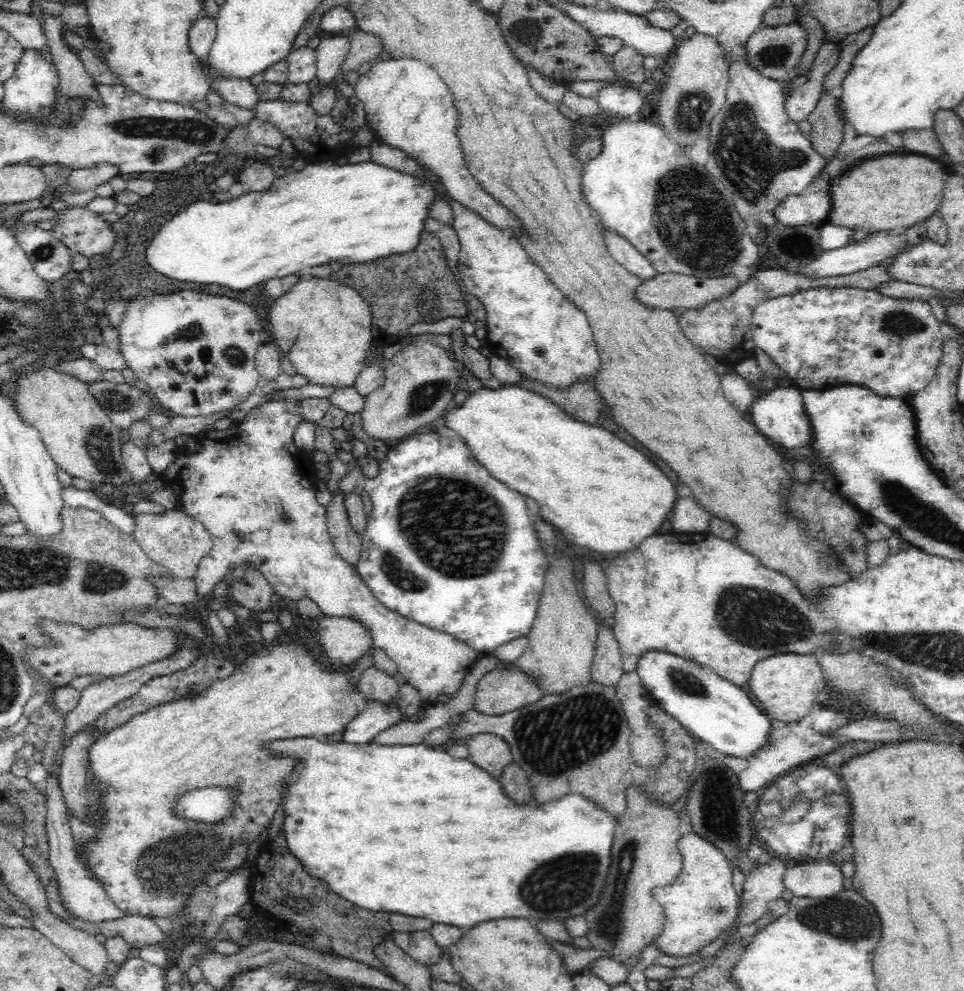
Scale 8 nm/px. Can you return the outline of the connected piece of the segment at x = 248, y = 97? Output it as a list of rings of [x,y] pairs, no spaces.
[[[215,77],[210,92],[216,93],[223,101],[245,109],[254,110],[258,106],[256,88],[248,79]]]

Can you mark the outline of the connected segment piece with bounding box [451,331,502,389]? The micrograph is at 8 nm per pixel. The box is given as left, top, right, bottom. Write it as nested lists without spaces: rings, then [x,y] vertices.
[[[462,331],[453,334],[453,350],[451,357],[458,366],[464,366],[472,370],[473,375],[483,384],[484,387],[497,389],[502,387],[502,383],[494,377],[490,370],[490,361],[485,350],[476,350],[466,345]]]

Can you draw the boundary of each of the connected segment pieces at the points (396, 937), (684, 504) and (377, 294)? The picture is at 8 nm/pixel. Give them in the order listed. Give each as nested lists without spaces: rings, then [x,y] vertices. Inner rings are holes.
[[[393,931],[391,934],[392,942],[408,956],[416,959],[419,963],[433,965],[443,953],[433,939],[429,931],[414,931],[403,933]]]
[[[678,498],[672,510],[672,533],[706,533],[710,517],[713,514],[704,512],[692,498]]]
[[[422,230],[420,242],[406,254],[410,256],[390,256],[390,260],[378,260],[378,264],[345,264],[339,269],[340,272],[331,273],[332,278],[354,288],[371,306],[371,332],[373,340],[381,347],[399,342],[403,336],[406,336],[409,326],[427,319],[415,304],[419,292],[426,287],[430,287],[440,301],[436,308],[438,314],[434,314],[436,320],[447,316],[468,317],[467,302],[465,299],[460,300],[462,294],[465,294],[463,283],[450,269],[440,239],[436,238],[435,234]],[[384,284],[386,284],[384,292],[388,292],[388,296],[384,296],[386,300],[382,300]]]

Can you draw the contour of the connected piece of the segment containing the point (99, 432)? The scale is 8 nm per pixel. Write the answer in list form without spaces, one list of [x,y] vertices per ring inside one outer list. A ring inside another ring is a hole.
[[[48,368],[24,376],[16,386],[18,396],[15,403],[20,419],[36,428],[57,468],[62,468],[72,478],[84,478],[98,488],[104,484],[115,487],[126,482],[128,486],[136,484],[121,455],[121,428],[114,426],[88,391],[88,384],[84,388],[84,384],[76,382],[72,376],[56,374]]]

